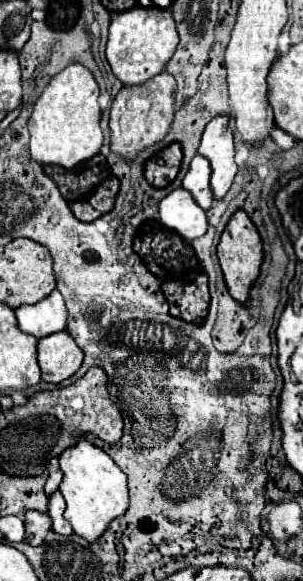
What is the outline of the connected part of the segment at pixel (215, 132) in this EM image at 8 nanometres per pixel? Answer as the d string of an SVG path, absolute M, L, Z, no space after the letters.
M219 115L207 123L205 133L201 137L199 153L207 157L213 167L211 189L215 199L219 201L229 191L233 177L237 173L235 139L233 139L233 129L229 127L229 115Z

